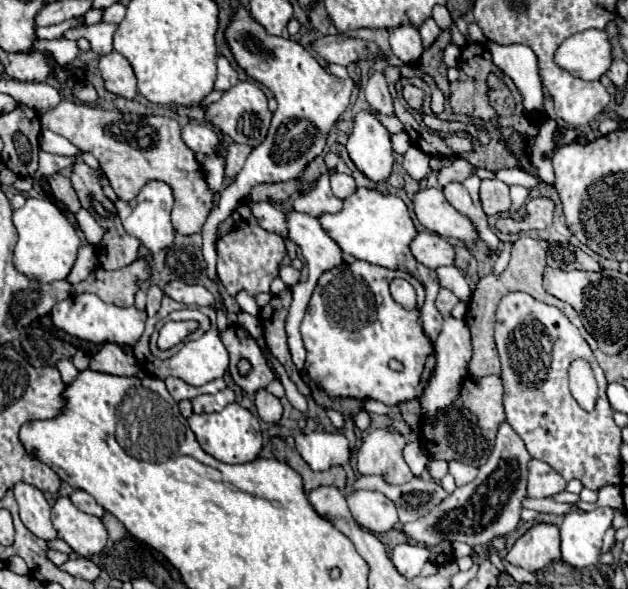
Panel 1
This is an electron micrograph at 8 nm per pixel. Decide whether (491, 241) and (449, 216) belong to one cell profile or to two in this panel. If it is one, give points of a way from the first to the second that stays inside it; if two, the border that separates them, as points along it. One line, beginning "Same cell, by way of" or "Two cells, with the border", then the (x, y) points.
Two cells, with the border (443, 189), (446, 200), (460, 214), (463, 214), (472, 221), (479, 240)

